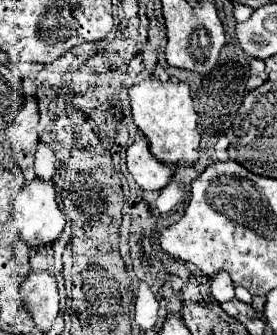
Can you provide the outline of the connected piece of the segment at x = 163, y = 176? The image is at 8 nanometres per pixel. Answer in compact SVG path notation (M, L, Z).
M137 136L137 140L127 148L127 170L143 190L161 190L173 176L171 166L163 166L163 162L151 158L143 136Z

